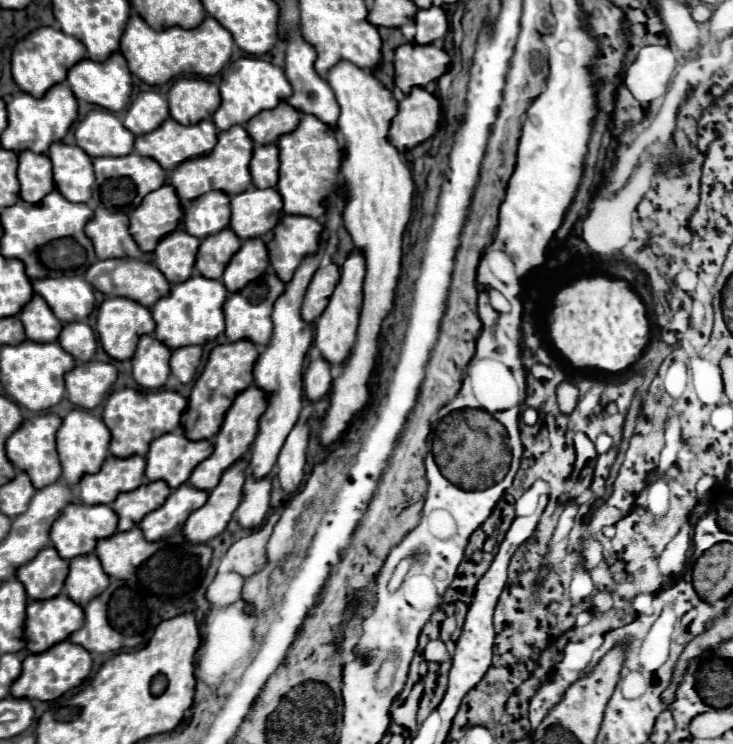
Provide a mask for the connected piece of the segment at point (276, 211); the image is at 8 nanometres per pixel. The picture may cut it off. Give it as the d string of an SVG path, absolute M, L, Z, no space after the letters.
M250 187L244 193L238 193L230 199L232 217L230 229L240 239L262 237L278 223L282 215L282 201L274 189L256 189Z

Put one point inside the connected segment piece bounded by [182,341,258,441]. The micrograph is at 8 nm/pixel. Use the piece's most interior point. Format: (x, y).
(228, 372)

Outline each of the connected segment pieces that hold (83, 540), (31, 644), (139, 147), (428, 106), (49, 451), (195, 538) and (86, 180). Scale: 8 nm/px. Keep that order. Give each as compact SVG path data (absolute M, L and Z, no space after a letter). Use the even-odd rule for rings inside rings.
M74 501L66 505L60 511L60 517L52 523L50 541L56 547L58 555L68 561L78 555L90 553L96 547L98 539L106 539L116 531L116 523L118 523L118 517L114 517L114 511L110 505L82 505L80 501Z
M56 595L44 601L30 601L26 607L24 643L28 653L42 653L50 645L66 641L70 633L82 627L82 607L66 595Z
M168 117L158 129L144 133L144 135L138 135L136 141L134 141L134 151L144 155L144 157L158 161L162 169L172 171L178 163L182 163L186 159L208 155L216 145L216 135L218 135L218 129L214 129L214 123L208 121L208 119L204 119L196 125L180 125L178 121Z
M412 89L400 105L398 113L392 119L390 143L406 153L418 143L430 139L438 129L442 113L438 99L426 89Z
M52 413L34 415L32 419L26 419L6 441L6 455L14 467L28 473L32 485L36 489L42 489L46 485L52 485L60 477L60 461L56 453L56 431L60 427L62 419Z
M238 459L230 469L226 469L226 473L222 475L220 483L210 491L208 501L206 501L200 509L196 509L196 511L188 517L188 521L184 523L182 533L184 533L184 537L186 537L188 543L200 545L200 543L206 543L206 541L218 537L220 533L224 533L228 521L232 519L234 511L238 509L238 505L240 505L240 501L242 501L246 471L248 471L248 461L246 461L246 459Z
M52 143L46 155L54 167L56 189L72 203L86 203L94 185L92 159L78 145L66 143Z

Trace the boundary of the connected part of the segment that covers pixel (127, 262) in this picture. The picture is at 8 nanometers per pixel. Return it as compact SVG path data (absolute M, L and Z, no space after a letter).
M104 259L104 261L94 261L84 279L98 291L106 293L106 295L114 295L114 297L126 297L132 299L144 307L154 305L154 301L158 301L158 297L162 297L162 293L166 293L166 289L170 289L170 283L166 281L166 277L162 277L162 273L158 271L158 267L154 263L142 261L142 259Z

